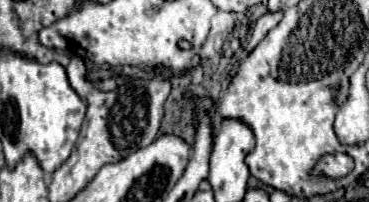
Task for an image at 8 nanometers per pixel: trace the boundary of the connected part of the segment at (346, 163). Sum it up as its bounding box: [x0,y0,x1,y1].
[315,153,353,179]

